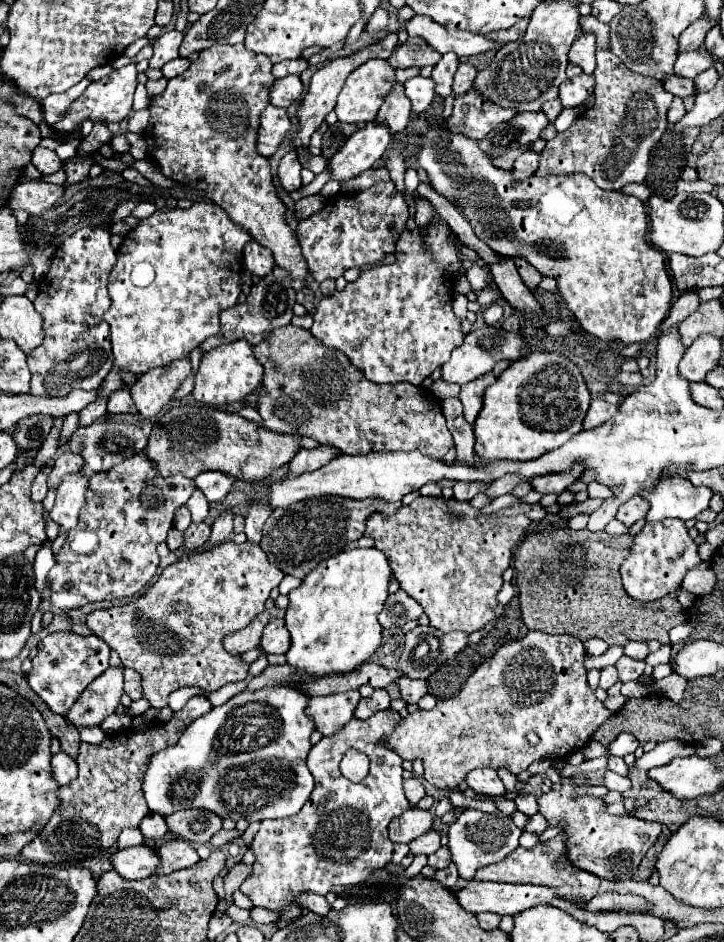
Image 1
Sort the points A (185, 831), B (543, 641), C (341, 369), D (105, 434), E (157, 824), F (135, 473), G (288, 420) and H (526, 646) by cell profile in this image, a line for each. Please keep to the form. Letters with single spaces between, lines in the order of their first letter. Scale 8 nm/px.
A
B H
C G
D
E
F

